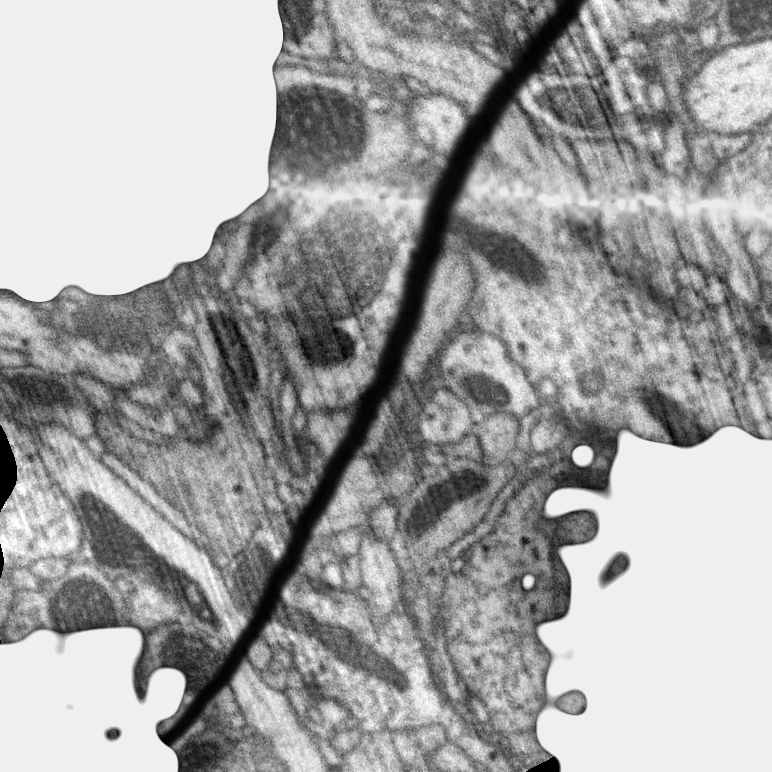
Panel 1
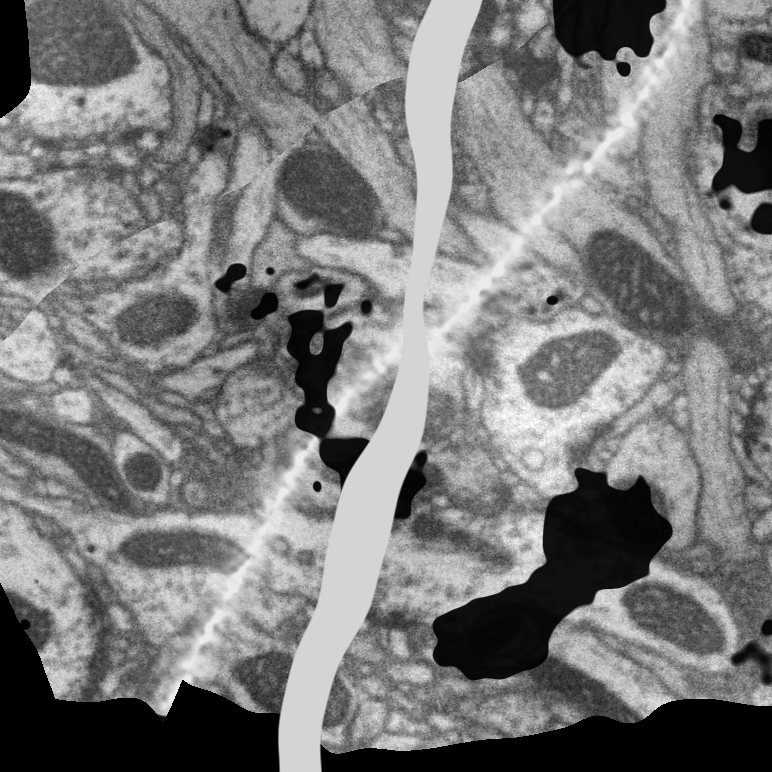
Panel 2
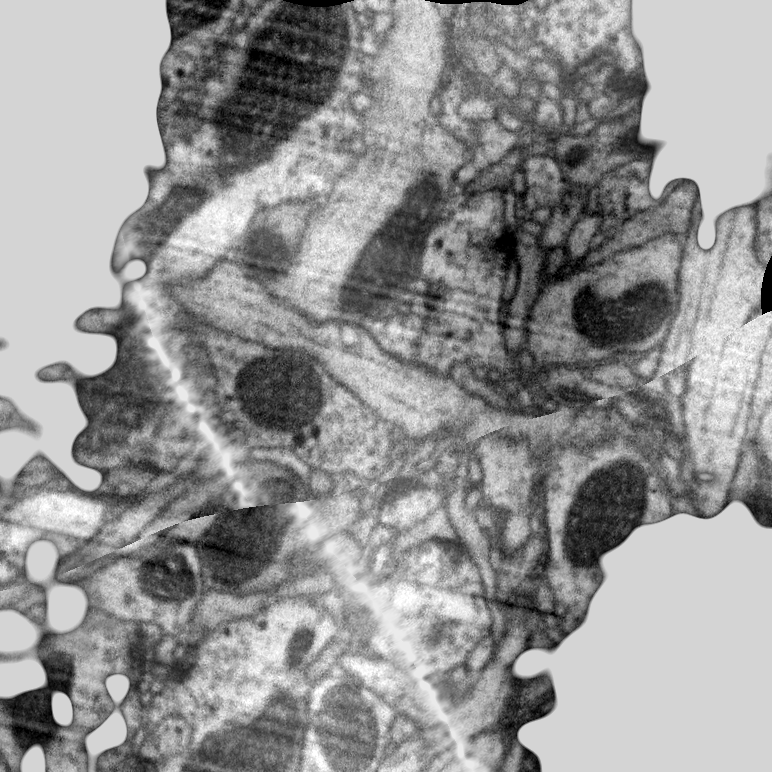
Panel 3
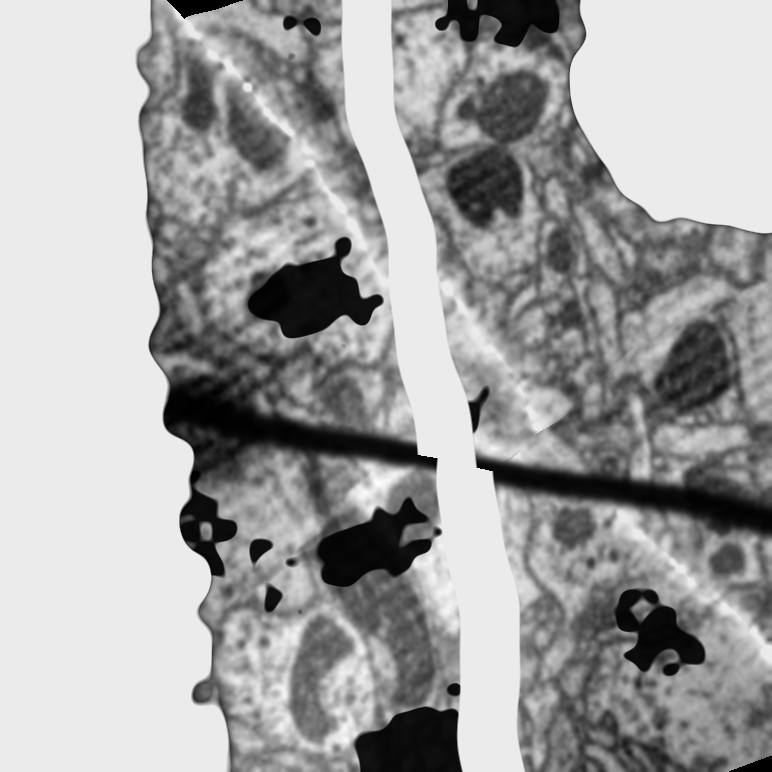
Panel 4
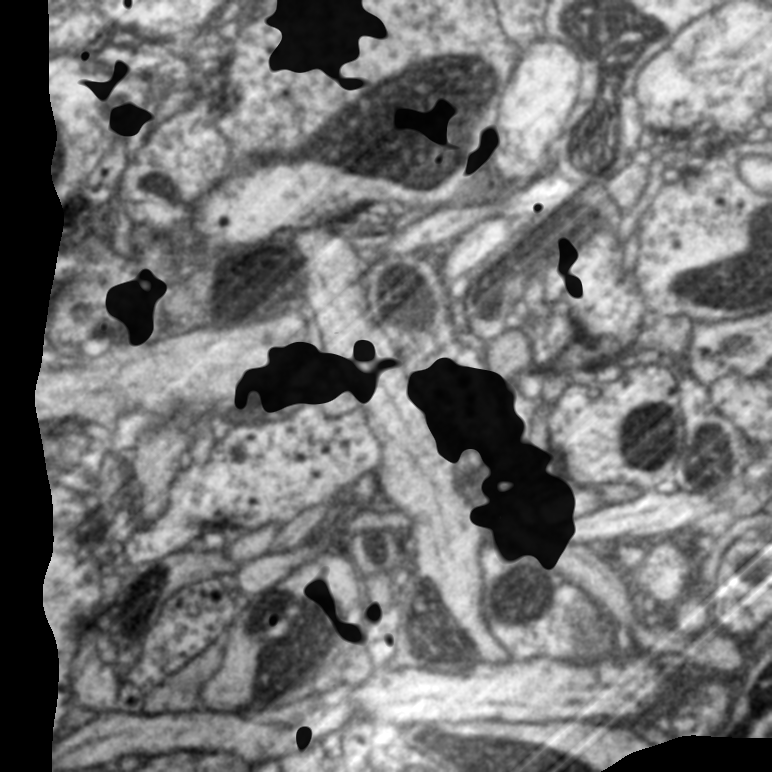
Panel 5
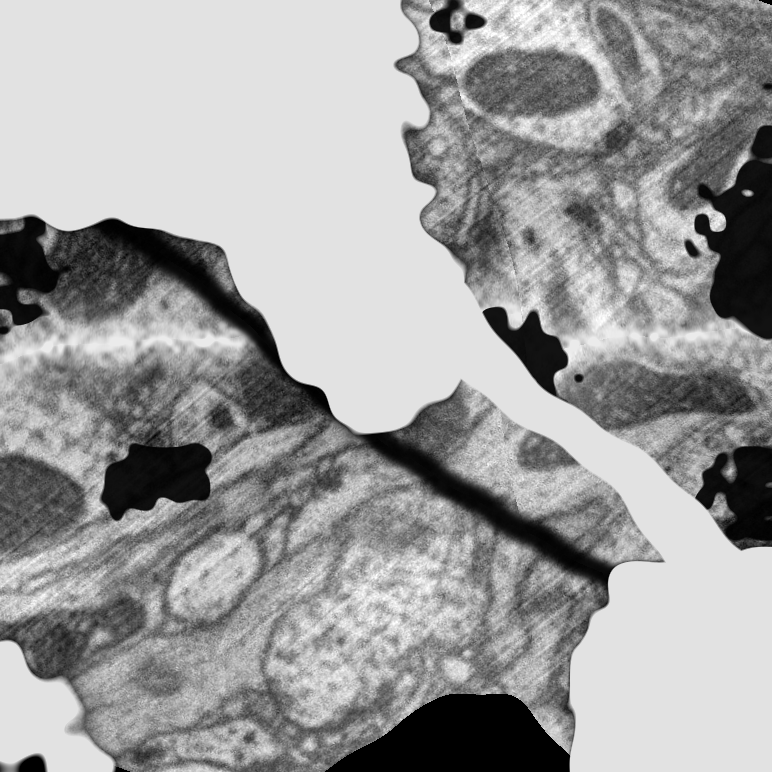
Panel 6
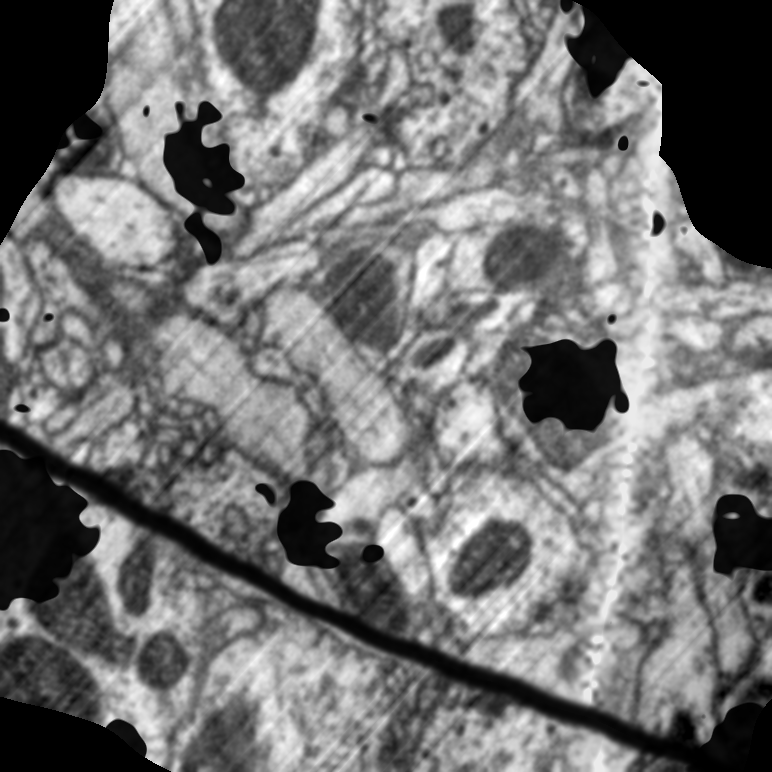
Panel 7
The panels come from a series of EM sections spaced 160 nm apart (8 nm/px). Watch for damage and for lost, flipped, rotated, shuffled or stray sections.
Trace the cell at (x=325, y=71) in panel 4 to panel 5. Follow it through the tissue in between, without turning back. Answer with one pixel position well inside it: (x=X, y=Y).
(x=758, y=407)

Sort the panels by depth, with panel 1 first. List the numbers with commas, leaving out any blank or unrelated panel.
1, 7, 2, 6, 3, 5, 4

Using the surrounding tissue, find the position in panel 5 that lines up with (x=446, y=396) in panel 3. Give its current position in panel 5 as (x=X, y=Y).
(x=397, y=467)

